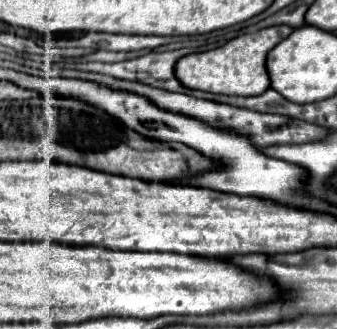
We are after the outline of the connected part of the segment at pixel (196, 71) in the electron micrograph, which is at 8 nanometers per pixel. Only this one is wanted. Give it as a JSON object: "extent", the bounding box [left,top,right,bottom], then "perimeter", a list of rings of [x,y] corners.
{"extent":[175,26,293,96],"perimeter":[[[271,26],[255,34],[237,36],[221,48],[215,48],[203,54],[183,56],[175,66],[175,76],[181,80],[183,86],[195,88],[195,90],[205,90],[205,92],[215,92],[215,94],[235,94],[235,96],[263,94],[271,84],[267,66],[265,66],[267,54],[291,32],[293,32],[291,26]]]}

